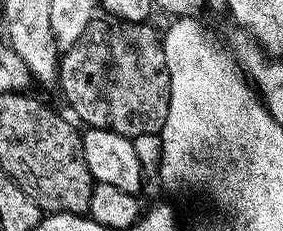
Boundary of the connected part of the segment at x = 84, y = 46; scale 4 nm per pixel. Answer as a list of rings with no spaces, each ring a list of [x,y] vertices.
[[[96,17],[85,33],[81,33],[77,45],[62,52],[57,87],[63,90],[63,99],[71,106],[70,114],[80,124],[88,128],[113,130],[130,137],[153,135],[163,128],[169,109],[169,73],[160,32],[155,32],[151,26],[150,22],[128,23],[114,17]]]

